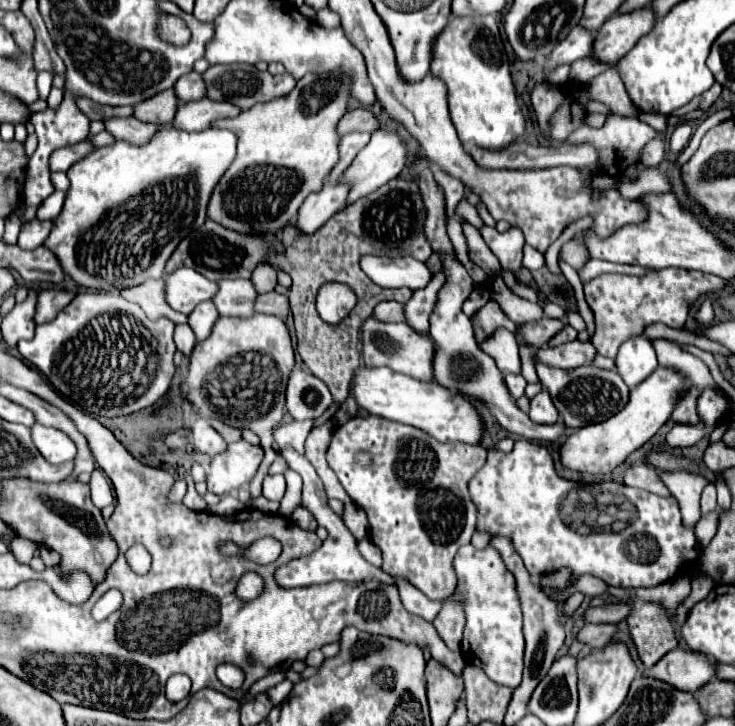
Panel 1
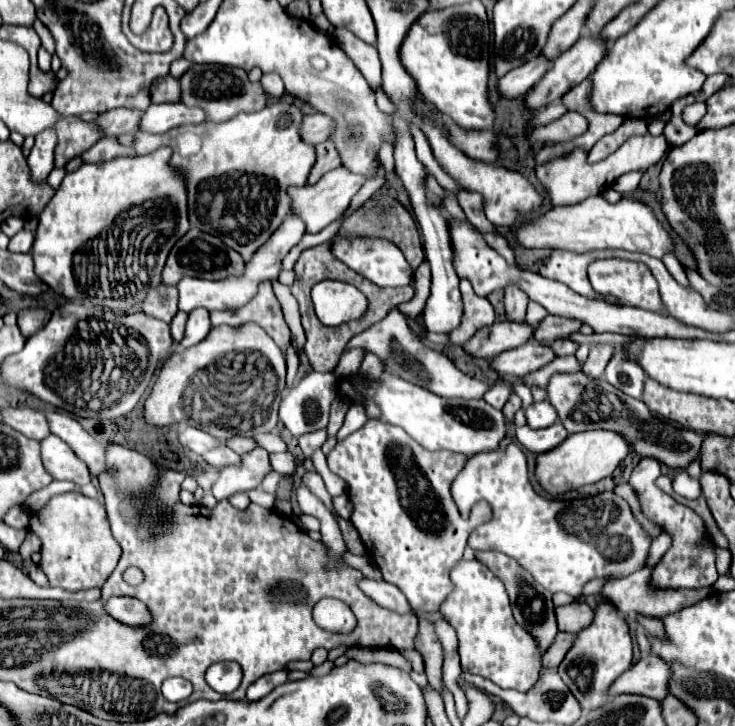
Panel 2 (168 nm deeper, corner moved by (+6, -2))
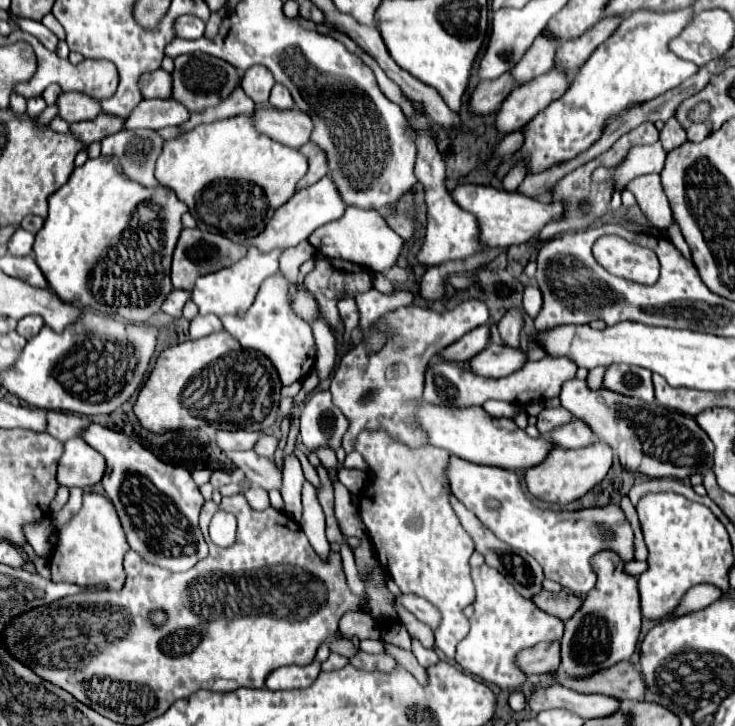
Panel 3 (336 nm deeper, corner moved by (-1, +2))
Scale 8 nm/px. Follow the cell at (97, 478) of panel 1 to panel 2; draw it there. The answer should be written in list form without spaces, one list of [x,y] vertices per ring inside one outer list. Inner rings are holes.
[[[48,435],[40,441],[42,445],[42,461],[48,473],[54,479],[74,481],[76,485],[88,485],[90,483],[90,472],[88,467],[76,459],[72,449],[56,435]]]

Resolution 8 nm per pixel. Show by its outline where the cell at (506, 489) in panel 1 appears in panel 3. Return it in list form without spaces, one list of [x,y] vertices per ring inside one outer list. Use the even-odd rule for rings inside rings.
[[[455,455],[449,459],[445,475],[455,497],[459,497],[459,501],[463,501],[463,505],[467,505],[467,509],[471,509],[483,525],[511,547],[527,551],[543,567],[547,579],[561,583],[561,587],[579,597],[585,597],[595,587],[595,573],[589,565],[589,559],[595,553],[611,549],[619,553],[623,561],[633,559],[633,531],[619,505],[611,503],[607,507],[591,507],[575,513],[541,509],[525,493],[515,471],[469,463]],[[489,499],[499,501],[499,507],[489,509]]]

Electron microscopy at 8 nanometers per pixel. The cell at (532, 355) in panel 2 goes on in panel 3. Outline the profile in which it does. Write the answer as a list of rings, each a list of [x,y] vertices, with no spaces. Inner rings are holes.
[[[491,343],[473,359],[469,359],[469,369],[479,377],[499,379],[521,369],[523,363],[525,363],[525,355],[519,349],[507,349],[505,345]]]

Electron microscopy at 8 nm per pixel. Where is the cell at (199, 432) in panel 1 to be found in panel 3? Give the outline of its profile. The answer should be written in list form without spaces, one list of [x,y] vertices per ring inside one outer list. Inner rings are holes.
[[[231,451],[227,455],[255,487],[263,487],[267,491],[281,489],[281,469],[271,459],[261,457],[255,451]]]

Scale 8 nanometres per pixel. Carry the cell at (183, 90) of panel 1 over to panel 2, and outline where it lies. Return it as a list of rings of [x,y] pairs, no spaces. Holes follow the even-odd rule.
[[[160,77],[156,85],[152,85],[152,103],[176,103],[180,101],[180,81],[174,77]]]

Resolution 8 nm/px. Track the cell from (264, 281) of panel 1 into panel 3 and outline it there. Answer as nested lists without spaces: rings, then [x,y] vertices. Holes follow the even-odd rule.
[[[237,115],[215,123],[201,123],[181,137],[165,141],[155,169],[157,181],[177,193],[177,197],[189,207],[189,213],[197,221],[199,229],[207,229],[211,233],[217,229],[219,235],[235,243],[243,243],[245,237],[255,237],[255,233],[265,229],[269,217],[275,213],[275,209],[291,199],[297,181],[305,173],[307,159],[297,149],[285,147],[267,135],[257,133],[249,115]]]

